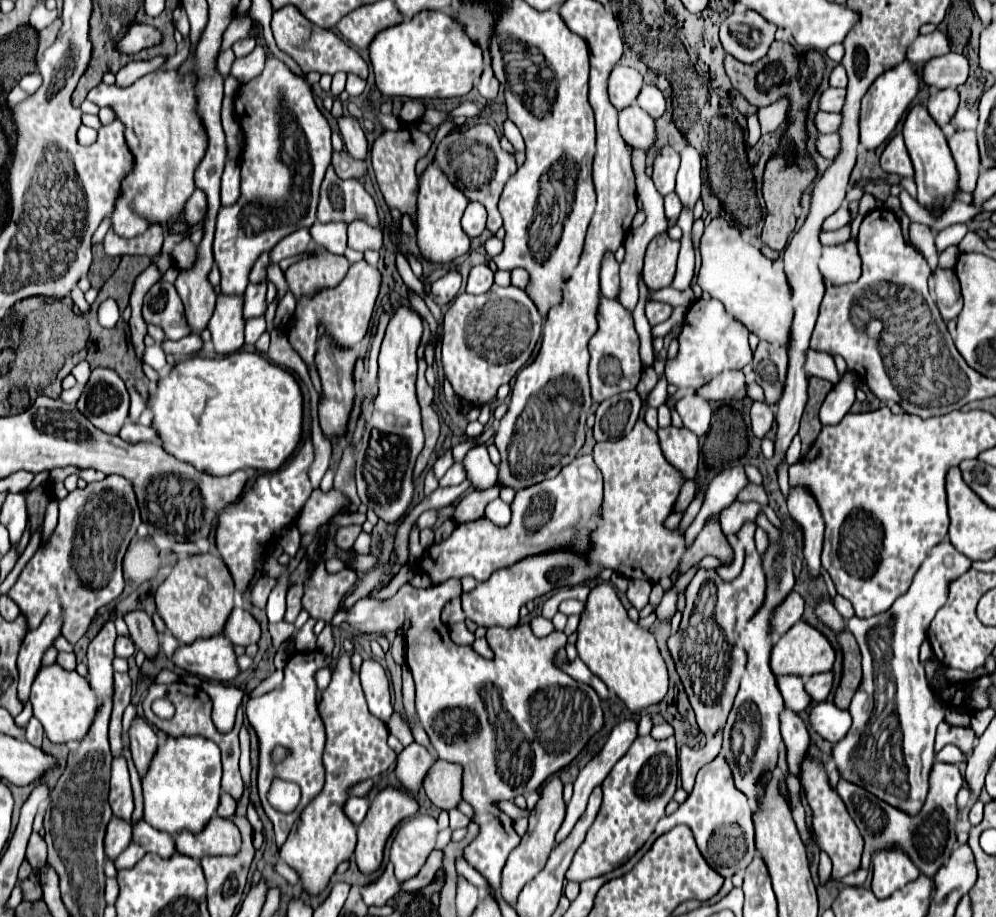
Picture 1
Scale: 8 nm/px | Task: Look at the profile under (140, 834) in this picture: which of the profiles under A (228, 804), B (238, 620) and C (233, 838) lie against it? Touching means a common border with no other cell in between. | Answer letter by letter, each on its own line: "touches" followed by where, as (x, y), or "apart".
A: apart
B: apart
C: touches (174, 844)

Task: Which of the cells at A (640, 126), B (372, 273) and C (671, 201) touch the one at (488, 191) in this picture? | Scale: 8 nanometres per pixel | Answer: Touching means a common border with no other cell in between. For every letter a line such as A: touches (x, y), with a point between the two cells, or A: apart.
A: apart
B: apart
C: apart

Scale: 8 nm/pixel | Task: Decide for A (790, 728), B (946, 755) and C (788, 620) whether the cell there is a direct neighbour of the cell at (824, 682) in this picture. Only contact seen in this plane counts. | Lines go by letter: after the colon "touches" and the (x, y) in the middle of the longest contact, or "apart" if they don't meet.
A: apart
B: apart
C: apart

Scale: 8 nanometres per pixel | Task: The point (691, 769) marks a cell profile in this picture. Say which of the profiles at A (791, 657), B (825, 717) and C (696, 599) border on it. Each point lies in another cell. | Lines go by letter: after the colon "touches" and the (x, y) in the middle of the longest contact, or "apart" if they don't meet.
A: apart
B: apart
C: touches (713, 735)

